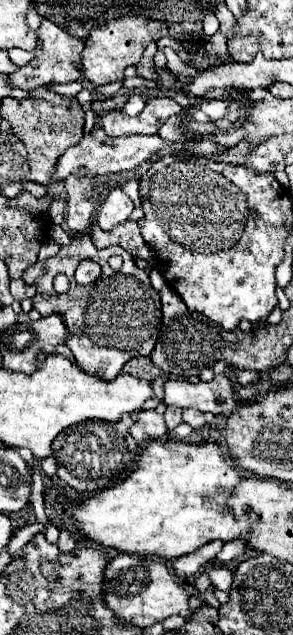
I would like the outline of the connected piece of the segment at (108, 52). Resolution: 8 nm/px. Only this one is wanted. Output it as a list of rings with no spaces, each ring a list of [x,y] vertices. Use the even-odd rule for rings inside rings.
[[[121,16],[121,18],[109,20],[107,24],[101,24],[99,28],[93,28],[93,32],[87,36],[83,56],[81,56],[81,72],[93,84],[121,82],[125,78],[123,70],[131,64],[137,64],[143,56],[145,46],[150,42],[156,42],[163,36],[169,36],[169,38],[183,42],[185,46],[189,46],[191,52],[195,52],[197,46],[205,40],[203,28],[185,28],[185,22],[171,24],[171,22],[159,22],[159,20],[146,19],[142,16]],[[147,22],[151,22],[155,26],[149,28]],[[143,23],[145,23],[145,28],[143,28]]]

